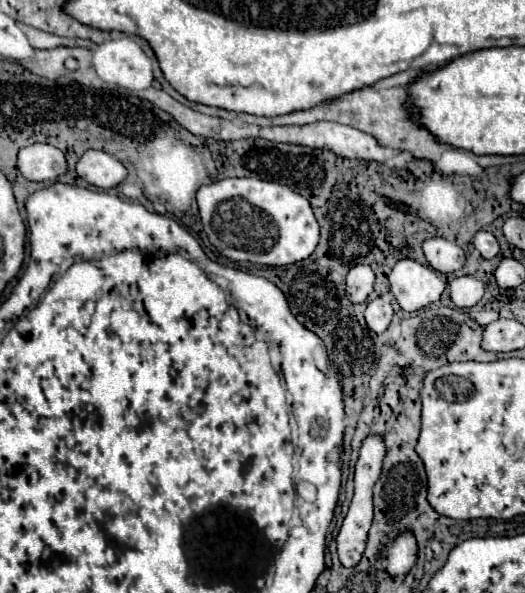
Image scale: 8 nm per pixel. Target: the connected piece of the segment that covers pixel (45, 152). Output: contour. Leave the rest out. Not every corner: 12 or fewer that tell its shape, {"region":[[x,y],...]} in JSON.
{"region":[[52,144],[20,150],[26,180],[50,182],[66,174],[66,158]]}

